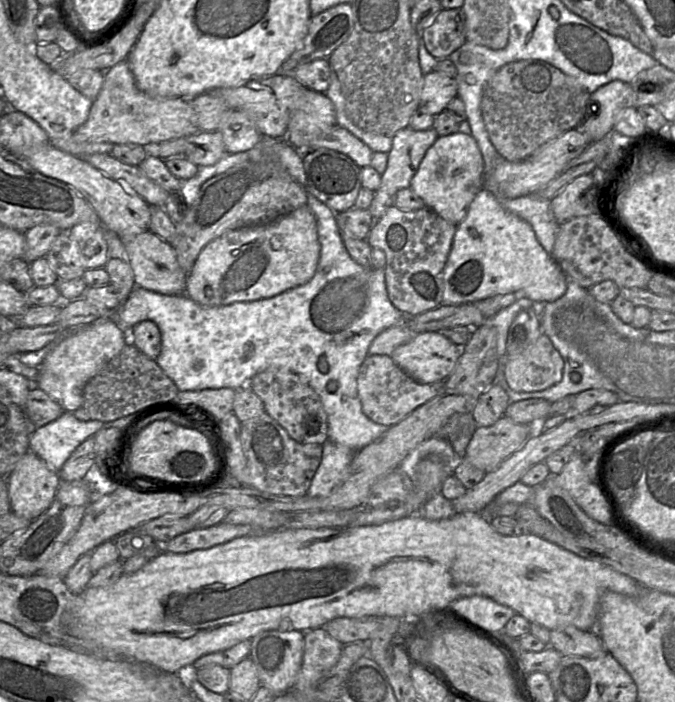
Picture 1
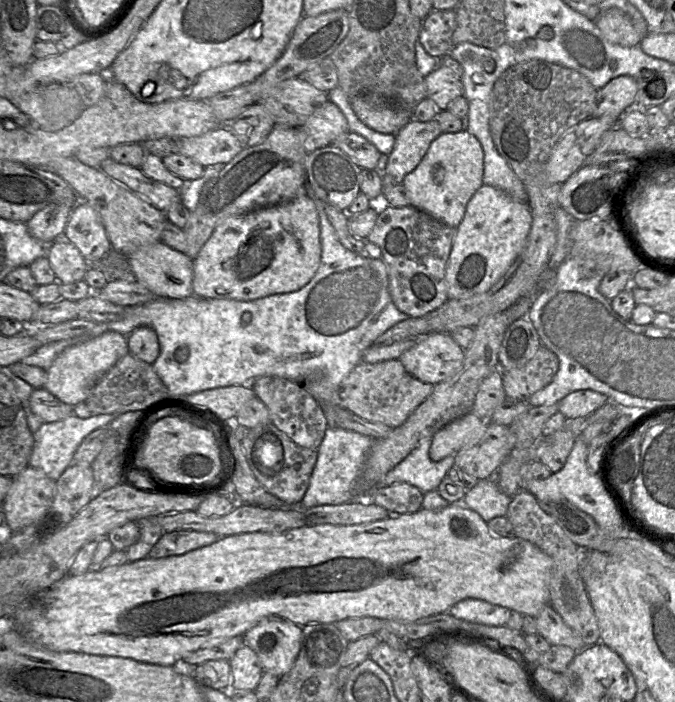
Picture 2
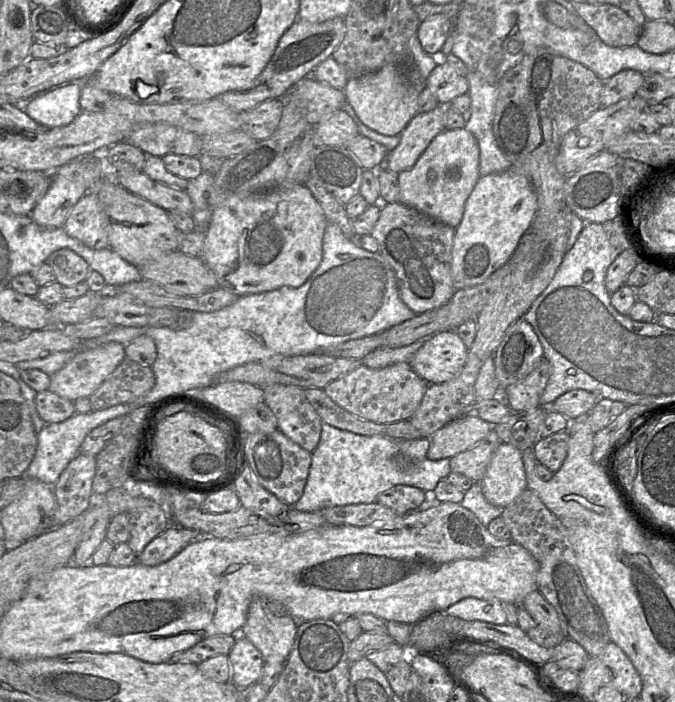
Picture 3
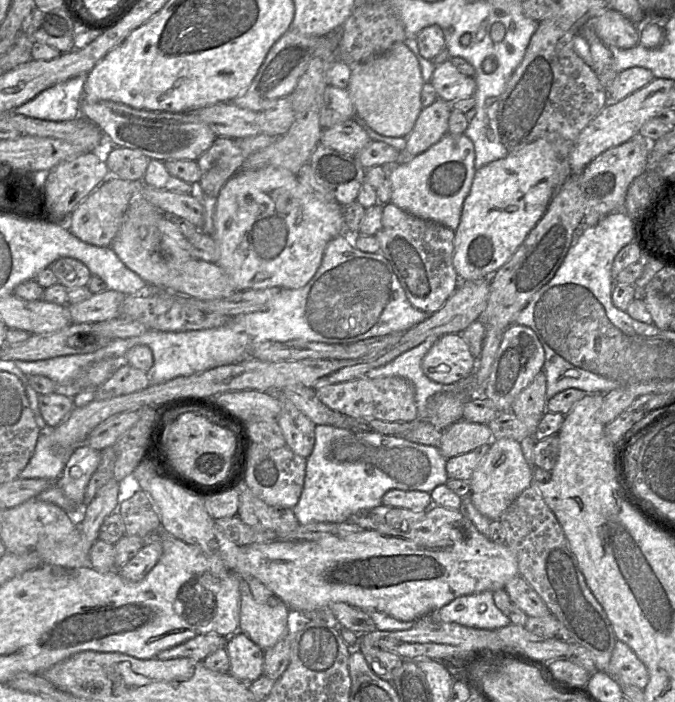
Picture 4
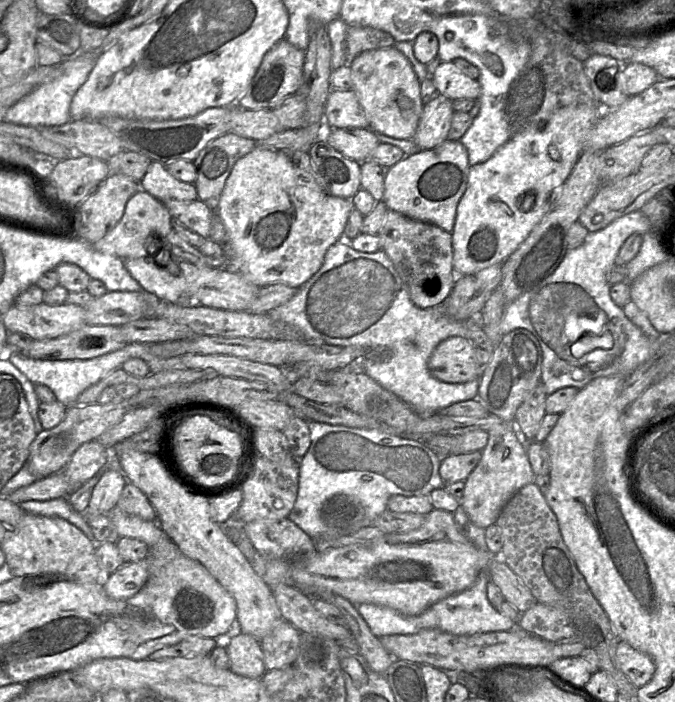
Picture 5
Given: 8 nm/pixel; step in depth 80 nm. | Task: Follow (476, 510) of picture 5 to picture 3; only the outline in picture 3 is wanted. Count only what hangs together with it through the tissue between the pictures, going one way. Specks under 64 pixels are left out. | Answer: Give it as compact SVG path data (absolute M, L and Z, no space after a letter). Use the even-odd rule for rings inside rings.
M501 443L494 452L480 481L486 500L505 509L527 489L523 452Z

